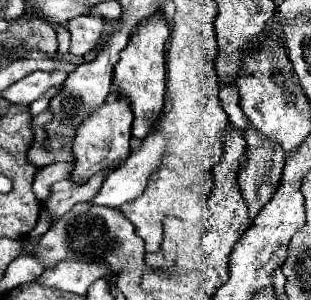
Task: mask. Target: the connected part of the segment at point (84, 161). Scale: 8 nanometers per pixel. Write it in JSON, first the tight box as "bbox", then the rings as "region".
{"bbox":[69,92,133,184],"region":[[[115,92],[103,102],[99,110],[95,110],[77,130],[77,136],[73,140],[73,170],[69,172],[69,182],[73,184],[85,184],[91,176],[103,170],[113,170],[129,158],[131,148],[131,122],[133,114],[129,110],[129,104],[121,100]]]}

